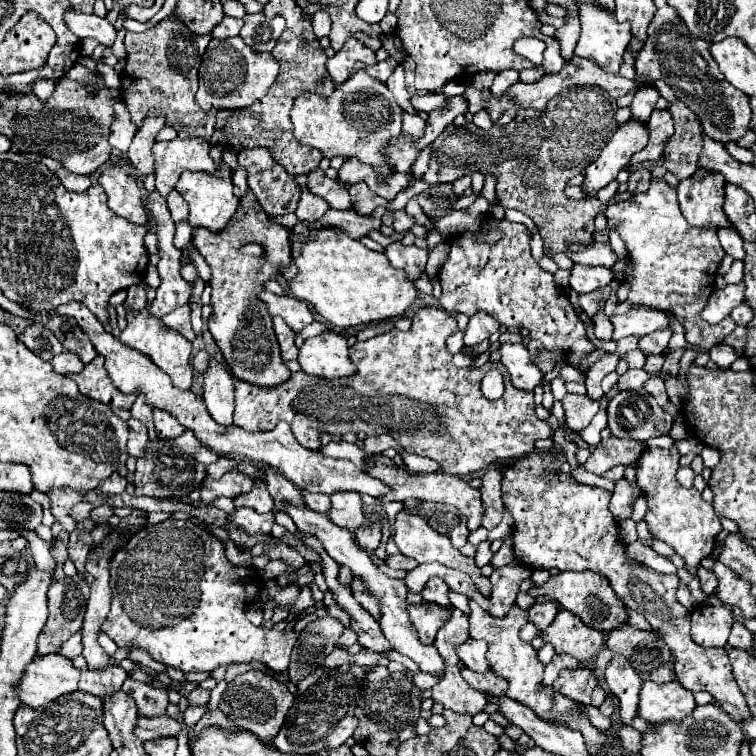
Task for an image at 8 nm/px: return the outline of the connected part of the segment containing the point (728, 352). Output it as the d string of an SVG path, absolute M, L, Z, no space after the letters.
M723 343L715 345L715 347L709 351L709 357L711 357L711 361L713 361L719 369L729 369L729 365L731 365L735 359L739 359L739 357L735 355L733 347L723 345Z

